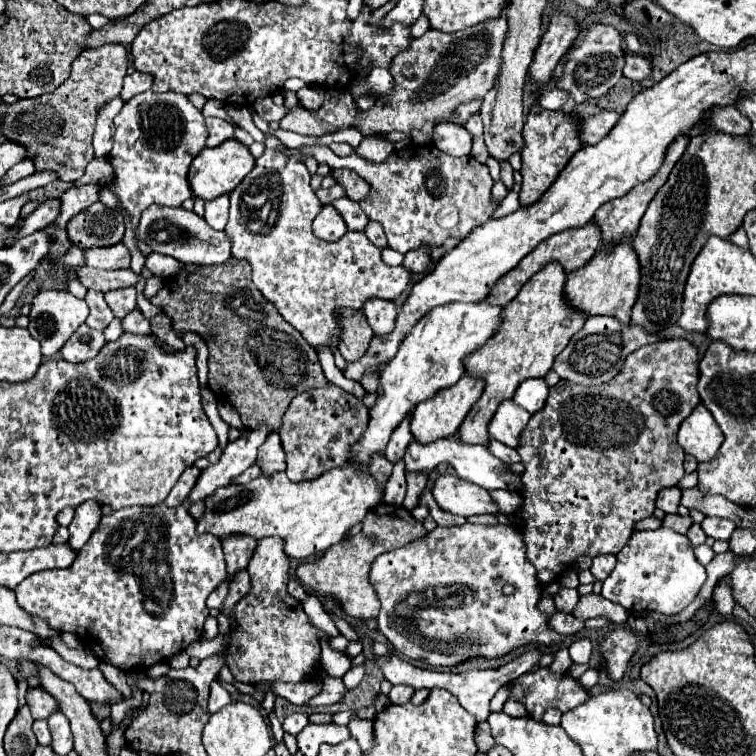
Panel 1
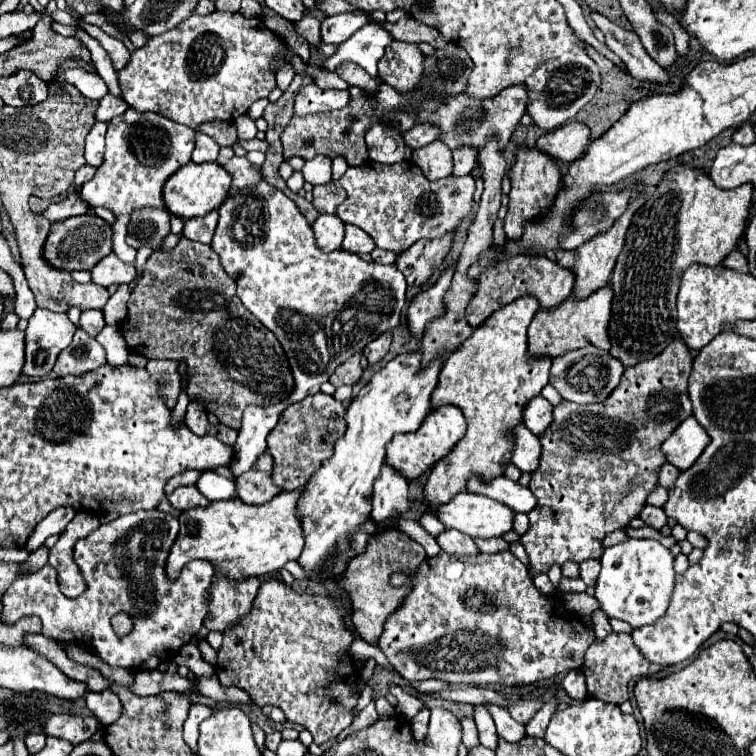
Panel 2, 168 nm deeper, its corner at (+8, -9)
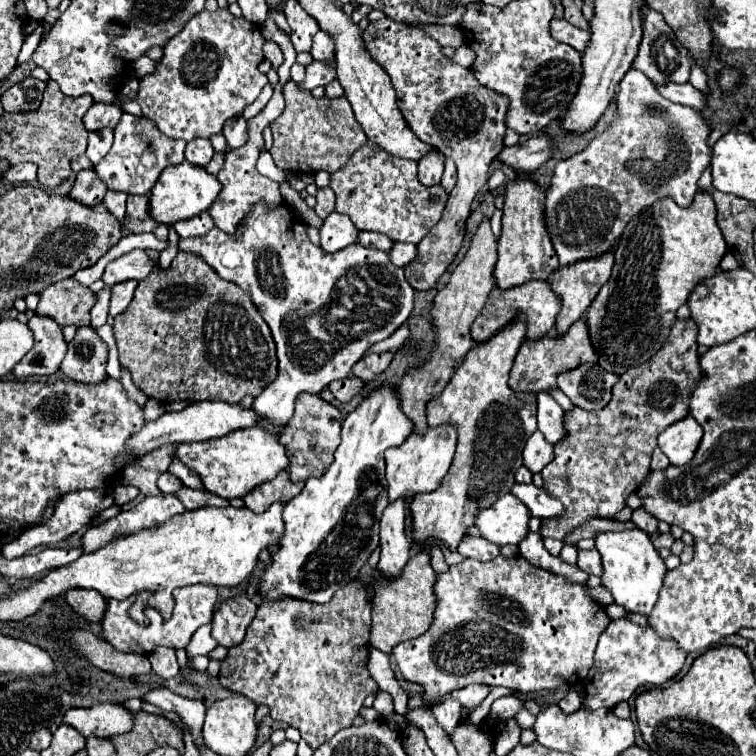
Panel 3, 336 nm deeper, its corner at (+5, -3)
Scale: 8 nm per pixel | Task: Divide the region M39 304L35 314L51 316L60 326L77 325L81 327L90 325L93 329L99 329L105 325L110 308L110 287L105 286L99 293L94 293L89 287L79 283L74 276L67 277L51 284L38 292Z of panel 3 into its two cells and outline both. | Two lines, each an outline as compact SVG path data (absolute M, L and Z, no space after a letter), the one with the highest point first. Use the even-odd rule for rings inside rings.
M74 276L51 284L38 292L39 304L35 314L51 316L60 326L90 325L90 312L97 294L79 283Z
M105 286L102 291L97 293L97 299L90 312L90 327L99 329L105 325L108 318L108 311L110 308L110 287Z

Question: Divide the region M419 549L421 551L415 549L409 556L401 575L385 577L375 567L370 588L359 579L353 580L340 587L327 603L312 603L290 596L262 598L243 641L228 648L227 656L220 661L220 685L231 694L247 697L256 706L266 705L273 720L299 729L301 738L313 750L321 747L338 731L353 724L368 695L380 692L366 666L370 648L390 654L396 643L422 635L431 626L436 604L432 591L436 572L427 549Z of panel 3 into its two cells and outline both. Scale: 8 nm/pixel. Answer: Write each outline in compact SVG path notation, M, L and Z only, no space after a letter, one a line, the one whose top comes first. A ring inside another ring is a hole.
M415 549L409 556L409 560L399 576L385 577L378 572L377 567L373 569L369 588L369 600L372 606L370 648L390 654L396 643L422 635L431 626L432 612L434 612L436 604L434 591L432 591L436 581L436 572L431 566L427 549L419 549L421 551Z
M356 579L351 581L351 583L347 583L344 587L340 587L327 603L312 603L290 596L278 597L278 599L262 598L261 605L259 605L256 611L256 617L253 618L253 621L247 627L243 641L239 645L228 648L227 656L220 661L218 676L220 685L231 694L241 694L247 697L256 706L266 705L271 710L270 716L273 720L287 723L288 726L299 729L301 738L307 741L313 750L318 749L325 741L329 741L333 735L336 735L338 731L346 729L346 727L350 727L353 724L353 720L359 716L359 710L363 707L363 702L368 695L380 692L377 683L373 681L366 666L370 651L369 637L372 622L372 606L369 597L369 588L361 580Z

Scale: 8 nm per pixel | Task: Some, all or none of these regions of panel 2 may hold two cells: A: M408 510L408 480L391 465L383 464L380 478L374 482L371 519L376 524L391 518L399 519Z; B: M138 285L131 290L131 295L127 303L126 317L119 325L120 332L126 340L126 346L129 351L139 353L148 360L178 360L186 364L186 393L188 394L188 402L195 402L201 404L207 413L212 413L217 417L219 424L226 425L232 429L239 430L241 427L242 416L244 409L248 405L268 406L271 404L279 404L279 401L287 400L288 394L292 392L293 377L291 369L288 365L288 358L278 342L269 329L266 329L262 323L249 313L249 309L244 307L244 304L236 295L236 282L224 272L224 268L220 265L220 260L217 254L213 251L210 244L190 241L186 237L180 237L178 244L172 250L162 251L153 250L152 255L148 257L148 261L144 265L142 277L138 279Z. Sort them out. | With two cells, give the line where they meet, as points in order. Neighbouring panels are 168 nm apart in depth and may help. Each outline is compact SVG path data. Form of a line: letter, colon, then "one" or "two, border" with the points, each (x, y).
A: one
B: one

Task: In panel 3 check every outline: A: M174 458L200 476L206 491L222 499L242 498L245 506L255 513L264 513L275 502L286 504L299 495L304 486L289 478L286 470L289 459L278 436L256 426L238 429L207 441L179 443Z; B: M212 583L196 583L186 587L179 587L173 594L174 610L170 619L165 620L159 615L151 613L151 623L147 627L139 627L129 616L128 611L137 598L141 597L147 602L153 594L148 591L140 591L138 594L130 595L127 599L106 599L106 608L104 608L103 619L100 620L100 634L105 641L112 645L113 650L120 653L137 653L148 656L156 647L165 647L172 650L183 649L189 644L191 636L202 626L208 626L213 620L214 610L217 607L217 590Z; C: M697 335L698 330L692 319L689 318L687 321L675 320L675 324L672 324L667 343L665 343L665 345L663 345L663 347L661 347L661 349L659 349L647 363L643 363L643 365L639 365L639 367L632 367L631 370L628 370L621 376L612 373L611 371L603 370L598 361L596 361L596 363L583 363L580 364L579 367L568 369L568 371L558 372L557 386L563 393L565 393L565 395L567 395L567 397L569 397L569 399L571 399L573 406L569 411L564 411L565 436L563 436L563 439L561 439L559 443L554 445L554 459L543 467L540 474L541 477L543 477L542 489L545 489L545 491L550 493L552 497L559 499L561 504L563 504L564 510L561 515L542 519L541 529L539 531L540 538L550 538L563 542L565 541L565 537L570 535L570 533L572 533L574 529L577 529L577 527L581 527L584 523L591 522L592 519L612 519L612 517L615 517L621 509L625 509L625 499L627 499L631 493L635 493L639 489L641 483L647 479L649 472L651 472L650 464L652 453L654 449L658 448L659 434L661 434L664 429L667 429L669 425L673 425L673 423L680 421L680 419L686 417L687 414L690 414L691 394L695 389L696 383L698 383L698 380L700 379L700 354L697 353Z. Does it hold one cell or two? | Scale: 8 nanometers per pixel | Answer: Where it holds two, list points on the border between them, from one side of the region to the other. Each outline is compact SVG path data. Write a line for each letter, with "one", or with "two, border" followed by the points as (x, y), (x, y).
A: two, border (285, 470), (281, 469), (269, 480), (257, 483), (241, 497)
B: one
C: two, border (619, 376), (611, 388), (611, 398), (599, 410), (587, 410), (577, 405), (573, 406)

